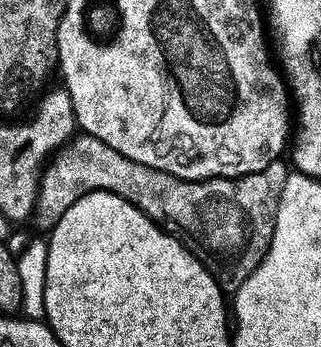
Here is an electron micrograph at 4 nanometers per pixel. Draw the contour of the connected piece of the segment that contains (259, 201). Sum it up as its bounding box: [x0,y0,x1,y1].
[34,136,290,296]

